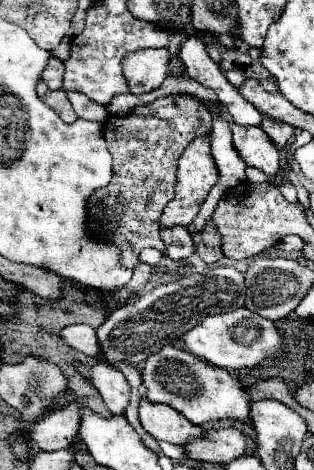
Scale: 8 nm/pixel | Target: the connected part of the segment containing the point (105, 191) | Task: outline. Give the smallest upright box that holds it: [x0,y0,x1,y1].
[89,93,211,267]

